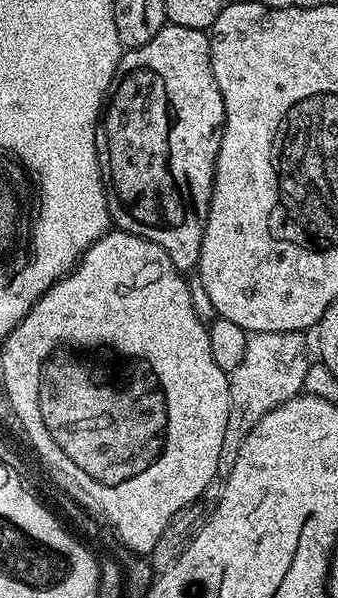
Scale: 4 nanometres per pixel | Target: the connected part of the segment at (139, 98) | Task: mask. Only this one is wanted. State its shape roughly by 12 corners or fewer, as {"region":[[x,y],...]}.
{"region":[[209,33],[127,49],[111,223],[200,262],[224,133]]}

